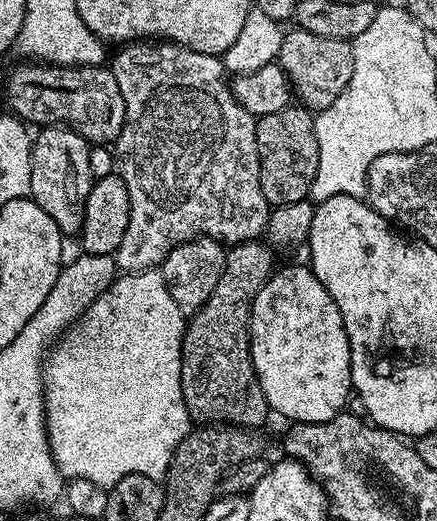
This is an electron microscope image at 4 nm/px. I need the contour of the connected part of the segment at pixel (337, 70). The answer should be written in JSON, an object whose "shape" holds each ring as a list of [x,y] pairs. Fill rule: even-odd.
{"shape":[[[291,29],[282,40],[280,65],[288,76],[293,93],[301,105],[317,112],[328,108],[340,92],[348,88],[354,67],[354,47],[347,39],[316,36],[307,30]]]}

